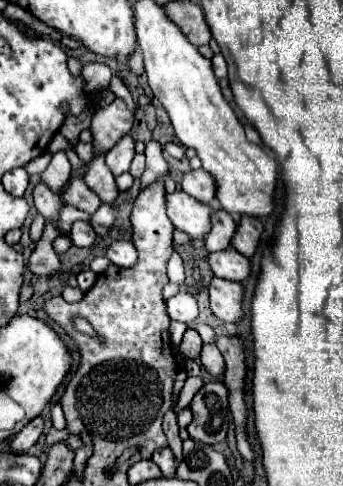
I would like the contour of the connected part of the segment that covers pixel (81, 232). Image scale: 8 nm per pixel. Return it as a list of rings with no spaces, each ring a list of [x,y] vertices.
[[[76,220],[70,228],[70,238],[74,242],[74,246],[78,248],[88,248],[94,244],[94,238],[96,238],[96,232],[92,228],[92,224],[88,220]]]

